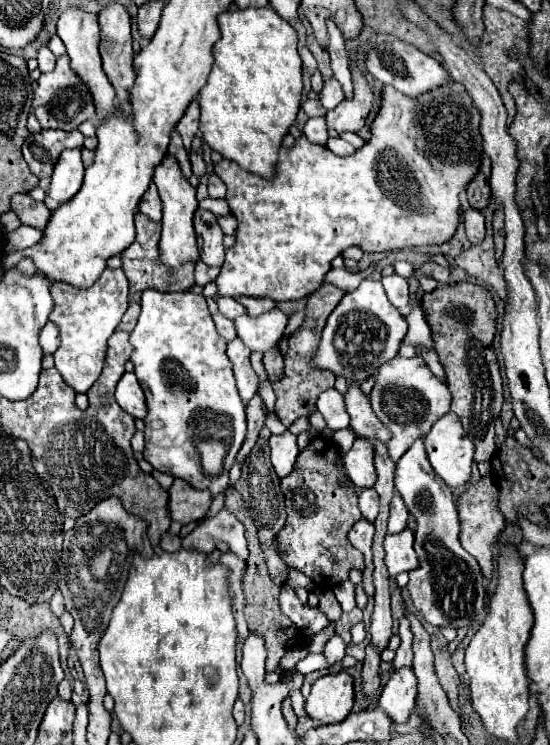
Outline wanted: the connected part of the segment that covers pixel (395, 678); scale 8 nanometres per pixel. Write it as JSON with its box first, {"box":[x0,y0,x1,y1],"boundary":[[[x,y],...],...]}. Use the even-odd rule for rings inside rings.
{"box":[379,668,417,728],"boundary":[[[409,668],[395,670],[389,682],[383,686],[383,692],[379,696],[379,708],[391,718],[395,728],[403,726],[409,720],[409,714],[415,708],[417,700],[415,688],[417,678]]]}

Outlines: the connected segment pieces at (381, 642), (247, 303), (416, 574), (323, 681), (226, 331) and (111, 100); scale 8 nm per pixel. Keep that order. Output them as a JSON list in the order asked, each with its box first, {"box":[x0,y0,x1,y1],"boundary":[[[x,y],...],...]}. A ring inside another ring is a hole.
[{"box":[371,534,391,652],"boundary":[[[375,534],[373,540],[373,564],[375,564],[375,574],[373,574],[373,584],[375,584],[375,610],[371,618],[371,642],[377,644],[379,652],[387,648],[389,636],[391,636],[391,610],[389,610],[389,576],[387,568],[383,562],[383,540],[379,540],[379,534]]]},{"box":[237,296,275,316],"boundary":[[[241,296],[237,298],[245,308],[247,308],[247,314],[249,316],[261,316],[263,312],[269,312],[271,308],[275,308],[275,302],[273,300],[261,300],[261,298],[247,298],[247,296]]]},{"box":[395,438,485,628],"boundary":[[[423,438],[415,440],[415,444],[401,456],[395,470],[395,488],[405,500],[409,512],[417,518],[415,532],[415,552],[419,560],[419,568],[409,572],[407,590],[411,594],[415,610],[435,626],[463,628],[473,622],[473,618],[485,606],[485,586],[477,560],[465,552],[459,542],[459,518],[453,506],[453,494],[447,484],[433,472]]]},{"box":[305,672,353,726],"boundary":[[[337,672],[337,674],[327,674],[319,678],[311,686],[311,694],[305,700],[305,712],[313,720],[315,726],[325,726],[325,724],[337,724],[347,718],[347,714],[353,708],[353,678],[347,672]]]},{"box":[213,314,237,342],"boundary":[[[215,314],[213,320],[215,320],[215,326],[217,326],[217,332],[219,332],[227,342],[231,342],[231,340],[237,336],[237,334],[235,334],[235,326],[233,326],[231,320],[227,320],[227,318],[221,316],[221,314]]]},{"box":[57,8,115,120],"boundary":[[[67,8],[63,10],[59,22],[57,22],[57,36],[63,40],[67,54],[71,58],[71,68],[81,76],[81,80],[91,88],[95,106],[97,106],[97,116],[99,120],[107,118],[115,110],[115,90],[105,76],[101,68],[101,58],[99,58],[99,22],[97,16],[91,12],[85,12],[83,8]]]}]

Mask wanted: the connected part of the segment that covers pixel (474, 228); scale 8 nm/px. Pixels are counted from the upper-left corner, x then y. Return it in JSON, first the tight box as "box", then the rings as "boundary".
{"box":[463,208,485,244],"boundary":[[[467,208],[463,212],[463,224],[465,224],[465,232],[471,244],[479,244],[485,238],[485,218],[479,210]]]}

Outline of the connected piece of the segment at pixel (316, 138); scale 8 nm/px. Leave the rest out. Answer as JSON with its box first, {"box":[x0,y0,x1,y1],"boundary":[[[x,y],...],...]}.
{"box":[303,118,327,144],"boundary":[[[309,118],[305,128],[303,128],[303,134],[315,142],[315,144],[327,144],[327,128],[325,128],[325,118]]]}

